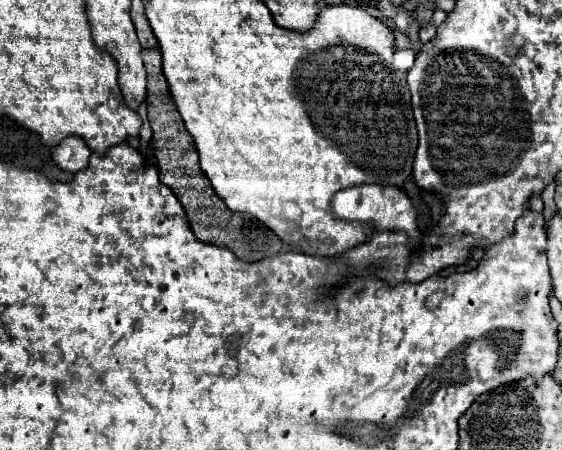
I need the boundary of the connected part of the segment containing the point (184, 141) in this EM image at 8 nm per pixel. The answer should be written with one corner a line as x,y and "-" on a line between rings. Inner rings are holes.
144,49
142,57
144,57
146,73
148,73
146,103
148,103
148,117
150,117
150,125
152,125
152,133
154,133
152,135
152,149
158,159
160,181
164,185
168,185
172,189
172,193
180,199
180,203
184,205
196,239
202,243
228,247
242,261
260,261
264,257
276,255
282,247
282,241
278,239
278,235
274,235
268,227
260,225
258,219
244,215
244,213
230,211
224,205
224,201
216,195
216,191
212,189
206,175
202,173
194,139
186,131
184,121
176,111
168,83
162,73
162,51
160,49

